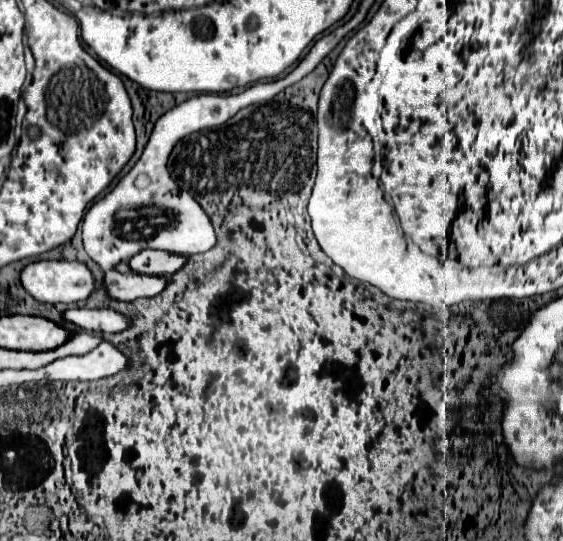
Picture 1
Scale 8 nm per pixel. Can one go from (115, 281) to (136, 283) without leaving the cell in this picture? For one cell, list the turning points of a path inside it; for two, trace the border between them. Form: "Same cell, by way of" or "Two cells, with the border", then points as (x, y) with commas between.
Same cell, by way of (126, 284)

